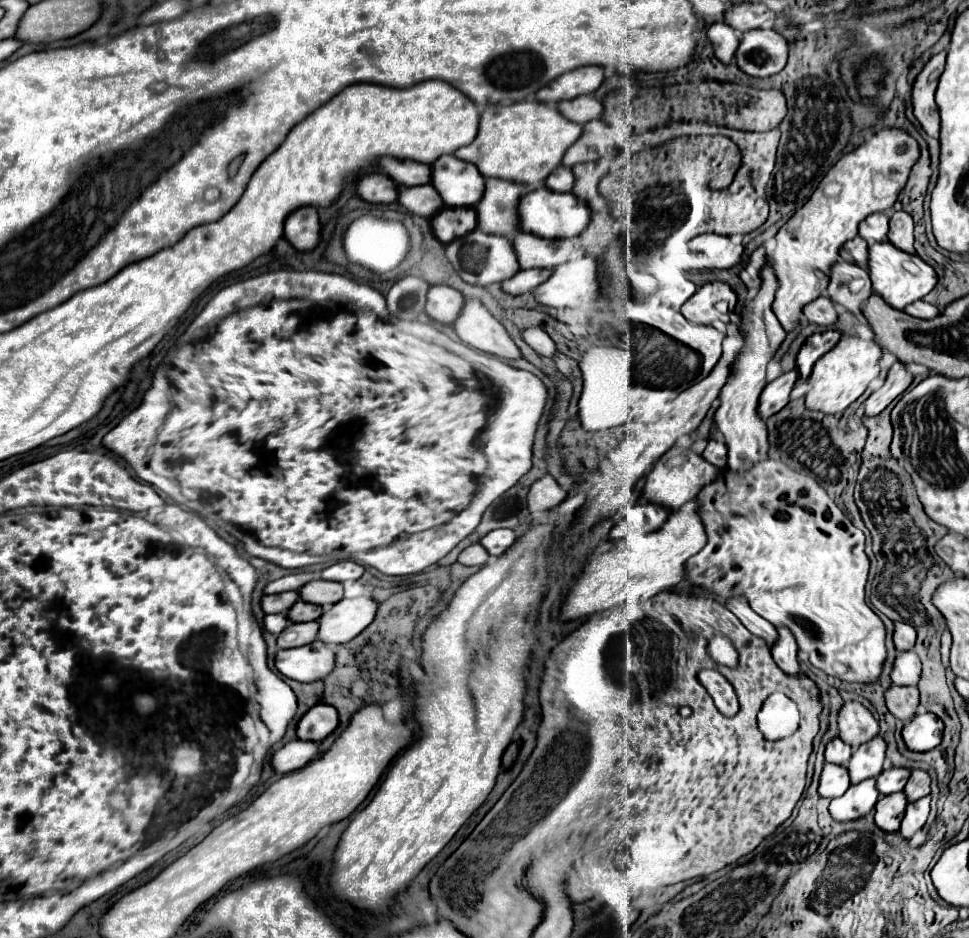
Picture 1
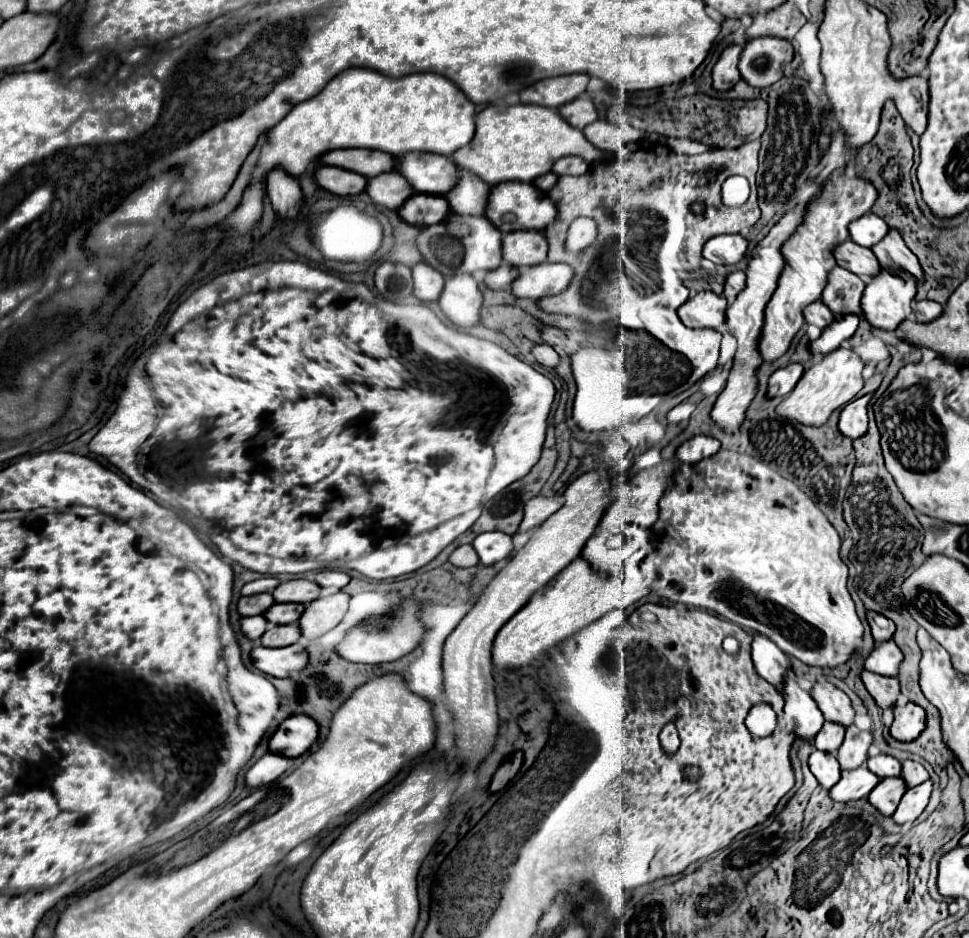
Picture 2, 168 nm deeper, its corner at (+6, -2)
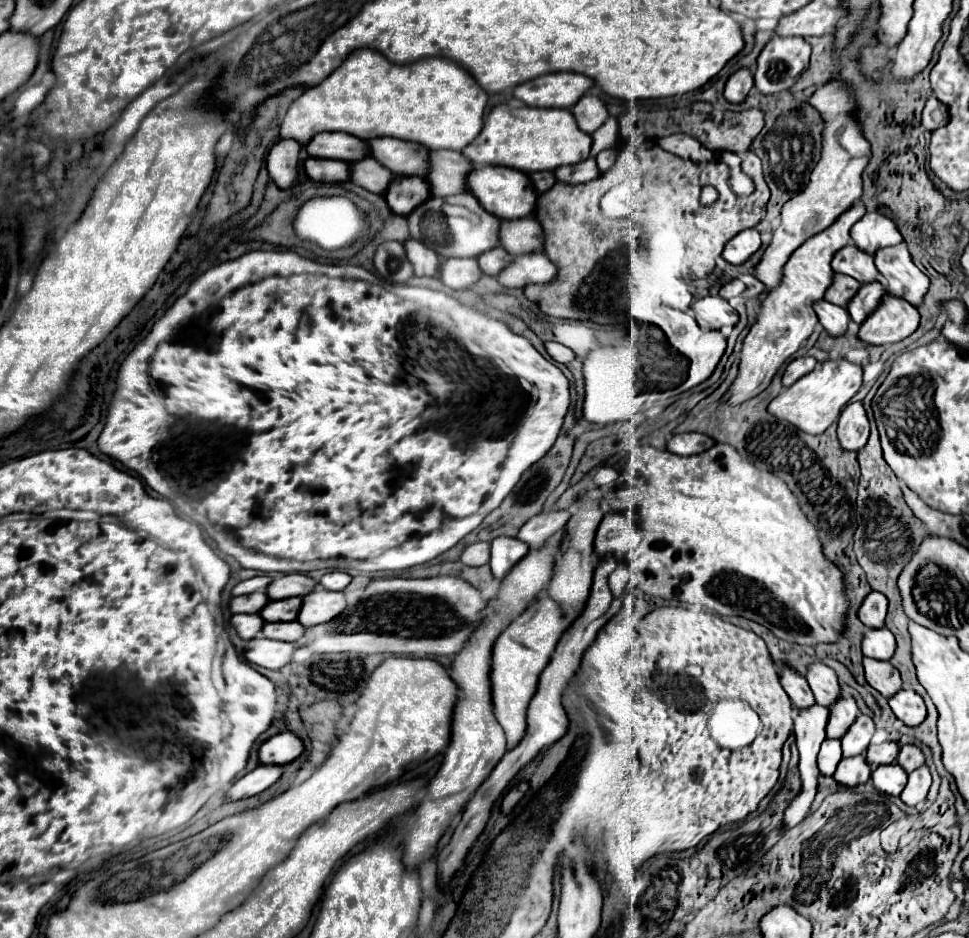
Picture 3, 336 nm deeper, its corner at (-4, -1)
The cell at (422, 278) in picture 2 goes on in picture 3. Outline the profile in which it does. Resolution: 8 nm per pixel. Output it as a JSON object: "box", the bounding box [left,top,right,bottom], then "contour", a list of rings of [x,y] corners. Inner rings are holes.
{"box":[405,239,441,277],"contour":[[[409,239],[405,243],[405,251],[407,251],[409,261],[413,263],[417,277],[439,277],[441,261],[439,261],[437,253],[433,253],[433,249],[421,245],[421,241]]]}

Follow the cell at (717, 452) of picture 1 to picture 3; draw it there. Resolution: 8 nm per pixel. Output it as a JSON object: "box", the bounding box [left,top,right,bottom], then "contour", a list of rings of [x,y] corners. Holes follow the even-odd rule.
{"box":[667,433,715,455],"contour":[[[681,433],[669,439],[667,449],[675,455],[699,455],[705,449],[711,449],[715,441],[703,433]]]}

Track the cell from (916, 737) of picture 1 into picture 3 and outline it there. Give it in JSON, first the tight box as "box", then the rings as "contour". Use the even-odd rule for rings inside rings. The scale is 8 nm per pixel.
{"box":[889,691,927,727],"contour":[[[899,691],[889,699],[889,705],[899,721],[903,721],[907,727],[917,727],[927,717],[927,709],[923,699],[915,691]]]}

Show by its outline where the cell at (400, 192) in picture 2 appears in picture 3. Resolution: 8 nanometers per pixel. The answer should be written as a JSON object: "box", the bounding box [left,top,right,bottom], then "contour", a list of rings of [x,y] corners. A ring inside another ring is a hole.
{"box":[351,157,393,195],"contour":[[[367,157],[365,161],[357,161],[357,165],[351,165],[351,173],[353,173],[353,183],[379,195],[383,195],[389,183],[393,181],[393,173],[389,173],[389,169],[385,169],[373,157]]]}

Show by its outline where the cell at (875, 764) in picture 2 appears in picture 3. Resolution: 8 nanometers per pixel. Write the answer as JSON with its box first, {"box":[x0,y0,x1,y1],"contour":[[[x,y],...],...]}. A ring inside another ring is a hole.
{"box":[867,741,899,767],"contour":[[[885,741],[881,745],[869,745],[869,749],[867,749],[867,761],[875,767],[893,765],[893,763],[897,763],[897,757],[899,757],[899,745],[891,743],[891,741]]]}

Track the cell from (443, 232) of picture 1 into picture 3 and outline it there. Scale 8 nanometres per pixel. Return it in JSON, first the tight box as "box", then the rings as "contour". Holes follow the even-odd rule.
{"box":[385,177,431,215],"contour":[[[395,177],[393,185],[389,185],[389,193],[385,195],[389,207],[397,215],[411,213],[429,197],[431,197],[429,183],[421,177]]]}

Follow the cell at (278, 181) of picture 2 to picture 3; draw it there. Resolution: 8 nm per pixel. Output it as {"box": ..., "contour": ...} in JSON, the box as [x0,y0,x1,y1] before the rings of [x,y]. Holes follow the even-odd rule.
{"box":[267,141,301,189],"contour":[[[279,141],[273,145],[267,157],[267,169],[273,183],[279,189],[289,189],[297,181],[297,165],[299,165],[299,151],[301,145],[297,141]]]}

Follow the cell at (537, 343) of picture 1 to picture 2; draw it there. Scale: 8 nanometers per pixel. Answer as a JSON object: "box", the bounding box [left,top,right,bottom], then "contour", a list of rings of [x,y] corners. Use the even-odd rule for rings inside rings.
{"box":[531,344,559,368],"contour":[[[537,344],[533,346],[531,354],[535,356],[535,360],[547,368],[555,368],[559,364],[559,354],[549,346],[549,344]]]}

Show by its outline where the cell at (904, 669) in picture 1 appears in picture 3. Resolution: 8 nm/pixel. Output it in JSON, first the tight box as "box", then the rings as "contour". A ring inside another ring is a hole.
{"box":[863,629,897,661],"contour":[[[867,629],[863,637],[863,655],[877,659],[877,661],[889,661],[897,649],[895,635],[885,629]]]}

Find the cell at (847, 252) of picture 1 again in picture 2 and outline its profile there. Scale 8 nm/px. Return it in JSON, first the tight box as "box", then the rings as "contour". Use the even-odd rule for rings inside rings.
{"box":[833,240,881,278],"contour":[[[847,240],[839,248],[835,248],[833,254],[835,254],[837,266],[851,270],[857,276],[871,276],[873,278],[881,270],[875,254],[869,248],[863,248],[851,240]]]}

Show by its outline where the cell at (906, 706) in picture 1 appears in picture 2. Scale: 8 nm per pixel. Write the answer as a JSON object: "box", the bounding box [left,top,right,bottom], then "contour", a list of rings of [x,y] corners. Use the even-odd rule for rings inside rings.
{"box":[861,672,899,708],"contour":[[[861,672],[861,680],[867,688],[867,692],[875,698],[875,702],[881,708],[891,708],[897,702],[899,696],[899,680],[897,678],[887,678],[887,676],[879,676],[875,672]]]}

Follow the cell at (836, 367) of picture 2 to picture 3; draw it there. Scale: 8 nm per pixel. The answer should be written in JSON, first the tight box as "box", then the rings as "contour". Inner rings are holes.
{"box":[769,359,863,435],"contour":[[[827,359],[823,363],[817,363],[817,367],[805,377],[801,377],[801,381],[793,383],[789,389],[783,389],[769,403],[769,413],[773,413],[777,419],[789,421],[791,425],[805,433],[821,435],[831,423],[835,423],[841,417],[843,407],[861,389],[861,385],[863,385],[861,365],[855,365],[847,359]]]}

